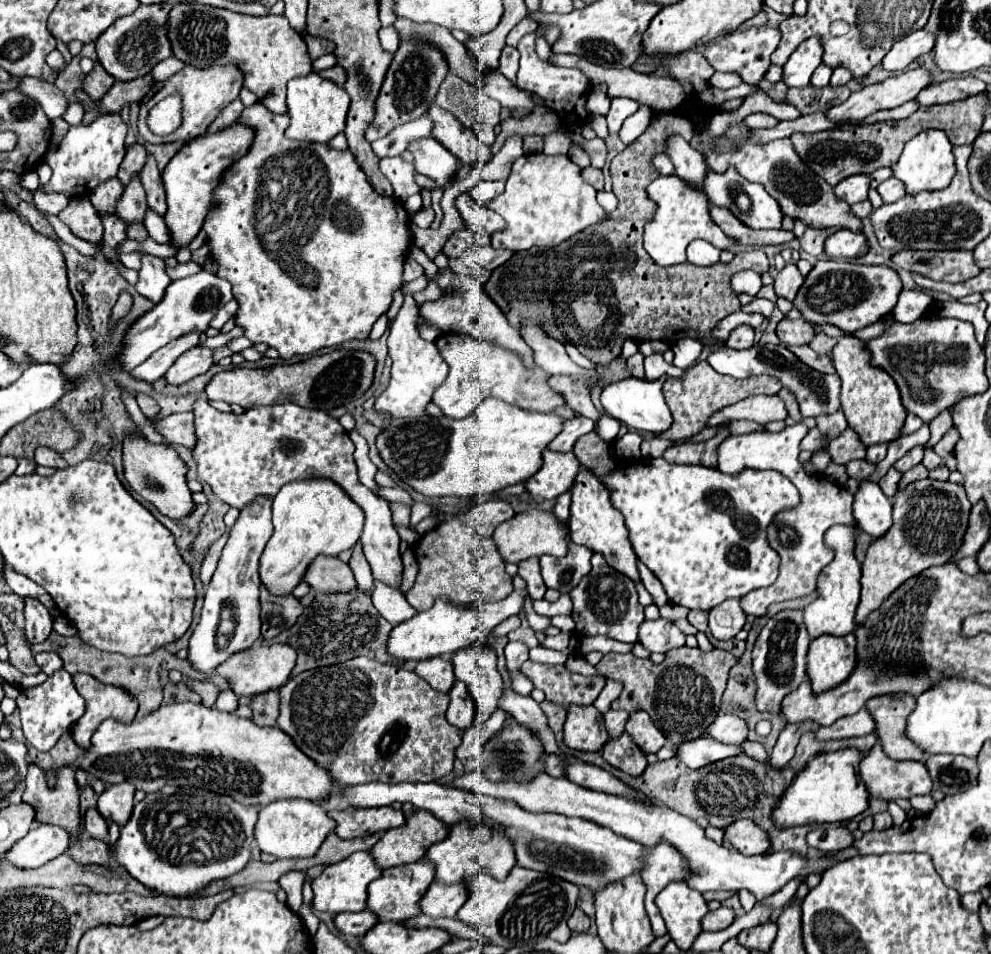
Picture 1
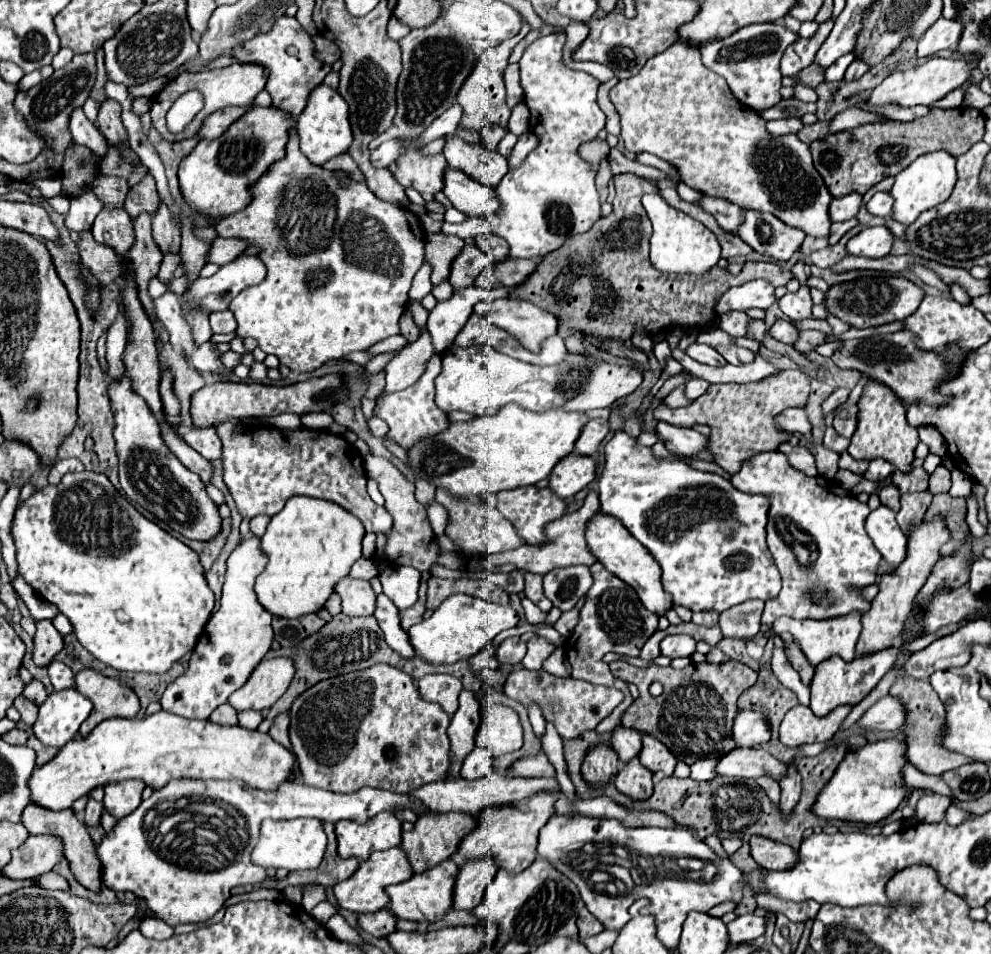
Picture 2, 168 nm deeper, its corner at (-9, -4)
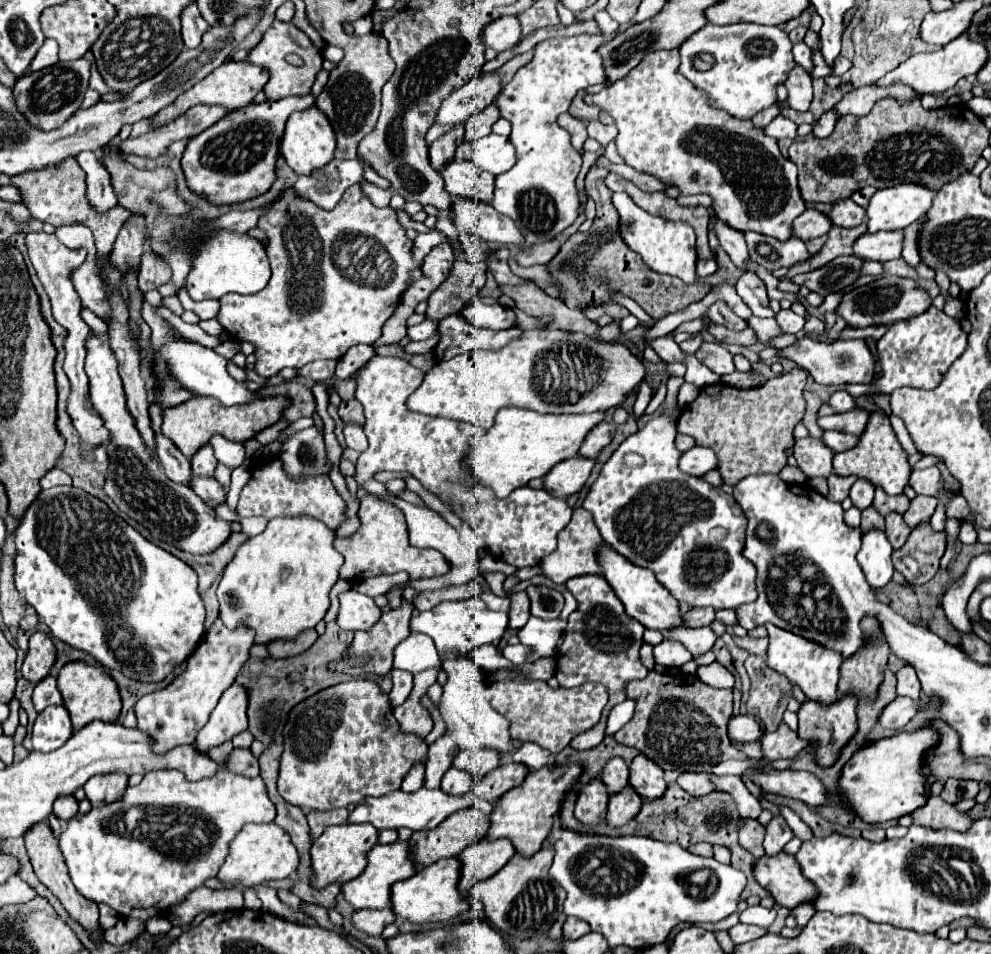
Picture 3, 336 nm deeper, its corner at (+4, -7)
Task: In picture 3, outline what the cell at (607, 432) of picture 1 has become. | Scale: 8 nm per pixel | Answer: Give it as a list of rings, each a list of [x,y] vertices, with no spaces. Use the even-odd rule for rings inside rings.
[[[663,412],[659,416],[655,416],[653,420],[649,420],[639,432],[635,432],[633,436],[629,436],[627,440],[623,440],[623,444],[613,452],[613,456],[605,462],[599,478],[595,480],[591,492],[587,494],[585,502],[583,502],[583,508],[589,510],[593,514],[593,520],[603,536],[603,540],[621,556],[625,556],[629,562],[637,564],[637,566],[643,566],[643,568],[649,568],[657,582],[663,584],[679,602],[687,602],[691,606],[713,606],[715,610],[719,608],[737,608],[741,604],[749,604],[749,602],[755,602],[757,598],[757,590],[755,590],[755,566],[743,556],[743,546],[745,546],[745,514],[743,510],[737,506],[737,502],[733,500],[731,494],[725,494],[721,488],[715,488],[711,484],[707,484],[705,480],[701,478],[695,478],[695,476],[689,476],[685,472],[679,470],[677,466],[677,460],[681,456],[681,452],[675,447],[675,437],[677,436],[677,414],[675,412]]]

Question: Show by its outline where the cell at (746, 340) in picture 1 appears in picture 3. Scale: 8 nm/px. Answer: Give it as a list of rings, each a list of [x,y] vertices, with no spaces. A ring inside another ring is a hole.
[[[703,342],[699,346],[699,350],[695,352],[695,358],[705,364],[709,370],[713,370],[717,376],[725,376],[735,372],[735,364],[733,364],[733,356],[727,352],[727,348],[723,344],[717,342]]]

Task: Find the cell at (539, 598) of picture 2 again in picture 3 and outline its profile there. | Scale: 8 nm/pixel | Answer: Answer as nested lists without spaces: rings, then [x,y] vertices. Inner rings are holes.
[[[525,592],[511,594],[511,608],[509,608],[509,628],[521,630],[529,620],[529,598]]]

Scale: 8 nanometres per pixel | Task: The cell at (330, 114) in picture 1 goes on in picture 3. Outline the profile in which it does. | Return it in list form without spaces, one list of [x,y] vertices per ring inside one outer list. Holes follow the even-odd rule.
[[[313,106],[303,112],[293,112],[289,116],[285,136],[281,140],[281,156],[285,158],[287,166],[295,174],[309,176],[315,170],[321,170],[325,164],[329,164],[333,160],[333,152],[335,152],[335,134],[333,134],[333,128],[331,128],[329,120],[325,118],[325,114],[321,114]]]

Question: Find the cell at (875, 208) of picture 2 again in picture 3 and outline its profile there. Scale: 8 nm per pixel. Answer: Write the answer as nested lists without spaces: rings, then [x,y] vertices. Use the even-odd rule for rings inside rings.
[[[843,198],[837,200],[837,204],[833,204],[833,210],[827,216],[831,220],[831,226],[853,228],[865,220],[865,208],[855,204],[851,198]]]

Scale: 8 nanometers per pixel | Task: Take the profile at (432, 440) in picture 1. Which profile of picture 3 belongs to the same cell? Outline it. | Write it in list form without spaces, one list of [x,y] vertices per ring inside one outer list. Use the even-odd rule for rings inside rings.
[[[503,408],[497,412],[495,426],[483,438],[473,442],[465,466],[475,480],[489,486],[497,498],[507,498],[513,490],[527,486],[529,480],[543,478],[553,464],[573,458],[579,452],[585,434],[603,422],[603,418],[605,412],[549,416],[525,408]]]

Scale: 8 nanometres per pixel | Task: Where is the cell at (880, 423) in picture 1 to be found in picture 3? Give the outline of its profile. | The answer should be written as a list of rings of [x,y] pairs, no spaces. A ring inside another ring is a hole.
[[[881,410],[871,414],[871,420],[869,420],[869,424],[867,424],[865,432],[861,434],[861,440],[855,448],[835,454],[833,470],[835,470],[837,476],[863,478],[863,480],[871,482],[873,486],[883,488],[889,496],[901,494],[903,488],[907,486],[907,480],[909,480],[909,474],[911,474],[911,466],[907,462],[907,452],[897,442],[897,436],[891,428],[891,422]]]

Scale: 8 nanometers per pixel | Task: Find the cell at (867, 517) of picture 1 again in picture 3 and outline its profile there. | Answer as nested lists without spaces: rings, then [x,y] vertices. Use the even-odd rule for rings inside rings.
[[[871,530],[863,534],[863,546],[857,554],[857,562],[873,588],[883,588],[889,584],[895,568],[891,562],[891,544],[881,530]]]

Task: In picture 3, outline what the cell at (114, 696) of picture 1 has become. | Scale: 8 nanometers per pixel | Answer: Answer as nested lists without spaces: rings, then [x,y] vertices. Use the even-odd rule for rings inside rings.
[[[83,660],[69,662],[59,670],[57,688],[63,694],[63,706],[69,710],[75,730],[81,730],[83,726],[87,726],[93,720],[115,722],[121,714],[121,696],[119,696],[115,680],[105,670],[91,666]]]

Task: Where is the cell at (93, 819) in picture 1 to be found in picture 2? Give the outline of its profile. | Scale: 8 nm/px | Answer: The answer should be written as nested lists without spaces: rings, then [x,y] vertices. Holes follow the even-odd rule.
[[[90,799],[88,805],[86,805],[86,813],[84,813],[84,821],[86,825],[90,827],[100,827],[100,819],[102,819],[102,811],[104,811],[104,805]]]

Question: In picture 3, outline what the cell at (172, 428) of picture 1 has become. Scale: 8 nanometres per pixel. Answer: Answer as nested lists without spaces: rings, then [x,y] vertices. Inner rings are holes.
[[[203,446],[193,458],[191,458],[193,474],[201,474],[203,478],[213,478],[213,472],[217,468],[217,458],[213,456],[211,446]]]

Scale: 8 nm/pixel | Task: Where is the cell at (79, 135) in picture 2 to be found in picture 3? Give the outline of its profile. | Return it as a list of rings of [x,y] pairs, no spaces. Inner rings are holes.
[[[81,152],[77,156],[77,162],[87,174],[87,178],[85,178],[87,198],[89,198],[89,204],[93,206],[93,210],[107,212],[113,206],[117,206],[117,196],[111,186],[111,176],[105,170],[105,166],[97,160],[97,154],[95,152]]]

